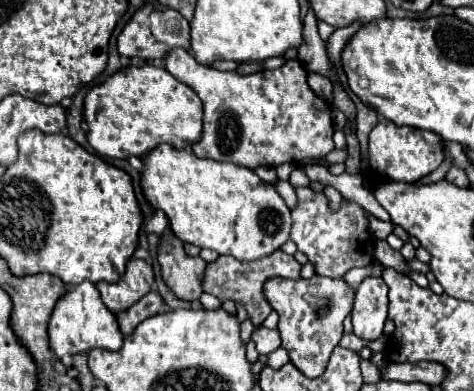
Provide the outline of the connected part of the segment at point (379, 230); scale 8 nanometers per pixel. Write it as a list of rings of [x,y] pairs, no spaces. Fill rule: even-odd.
[[[368,215],[368,219],[370,219],[370,229],[372,229],[372,233],[374,233],[376,239],[386,239],[394,231],[394,223],[380,221],[380,219],[372,217],[372,215]]]

